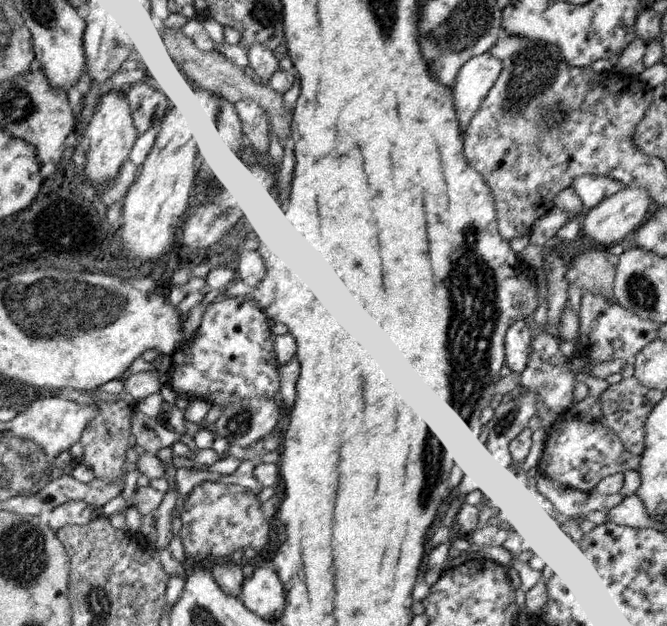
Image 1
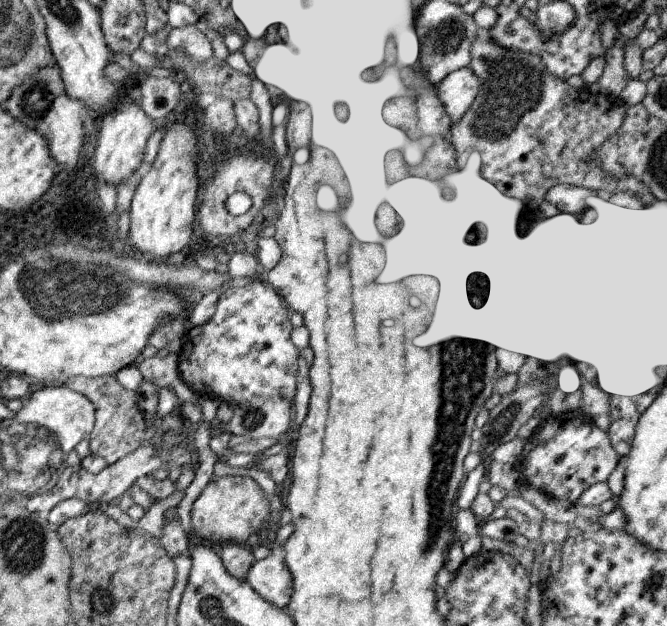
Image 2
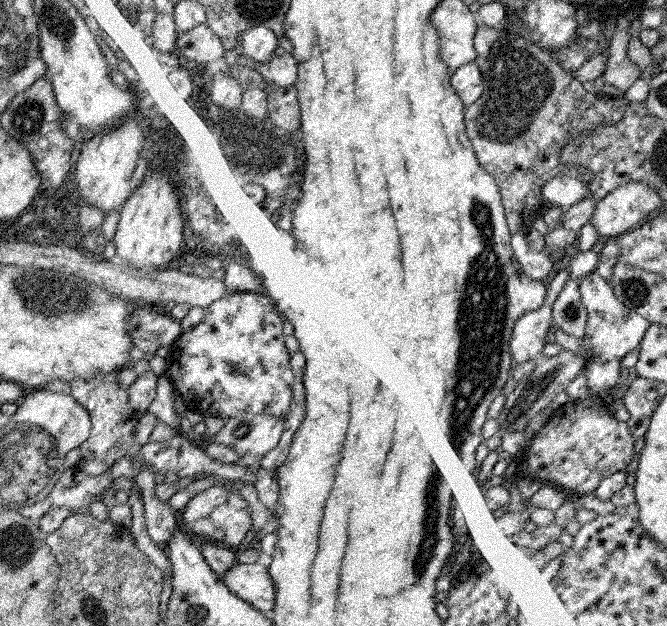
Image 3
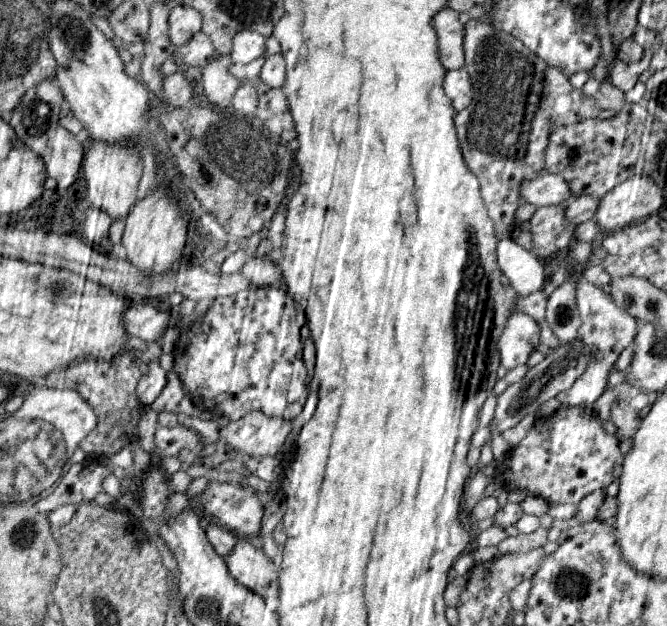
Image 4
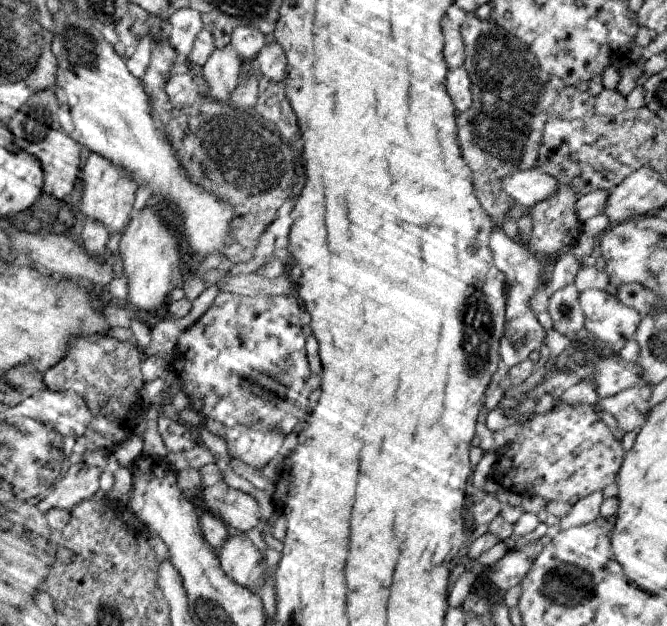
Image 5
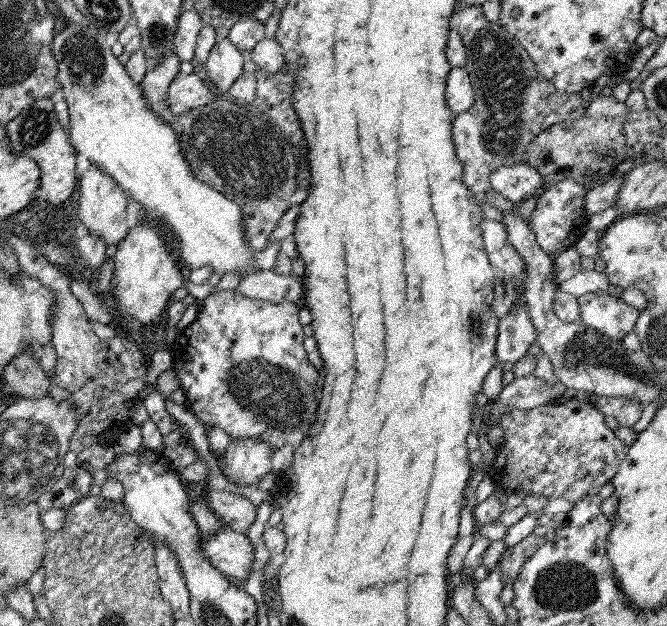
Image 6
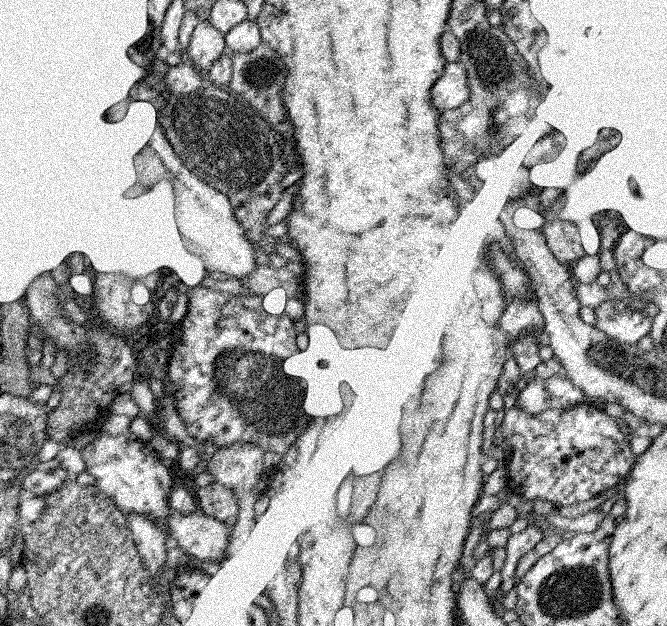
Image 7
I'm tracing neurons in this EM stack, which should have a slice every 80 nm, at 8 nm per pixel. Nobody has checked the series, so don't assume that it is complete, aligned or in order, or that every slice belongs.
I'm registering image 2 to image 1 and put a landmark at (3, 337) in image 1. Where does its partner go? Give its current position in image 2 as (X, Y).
(18, 325)

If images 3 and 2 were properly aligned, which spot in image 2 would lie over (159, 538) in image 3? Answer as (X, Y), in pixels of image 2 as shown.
(169, 531)

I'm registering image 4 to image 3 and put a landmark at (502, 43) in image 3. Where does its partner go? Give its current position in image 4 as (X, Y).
(496, 47)

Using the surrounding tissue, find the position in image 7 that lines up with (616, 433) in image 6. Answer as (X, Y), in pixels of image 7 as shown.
(626, 439)

